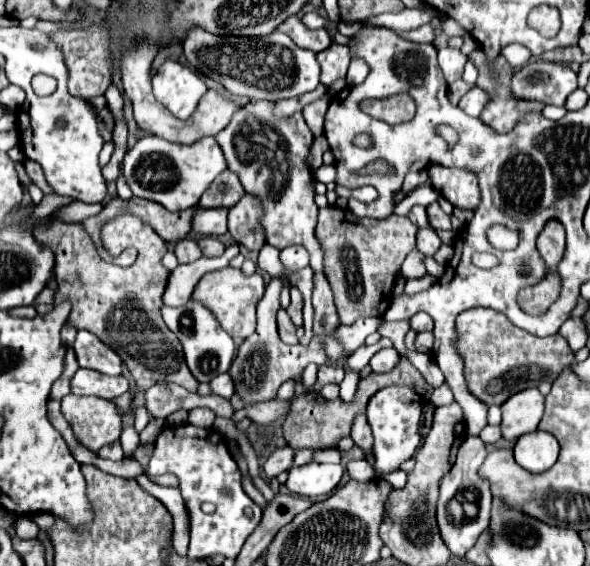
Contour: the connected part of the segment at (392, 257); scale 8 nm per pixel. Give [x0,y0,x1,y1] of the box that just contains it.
[317,205,417,325]

